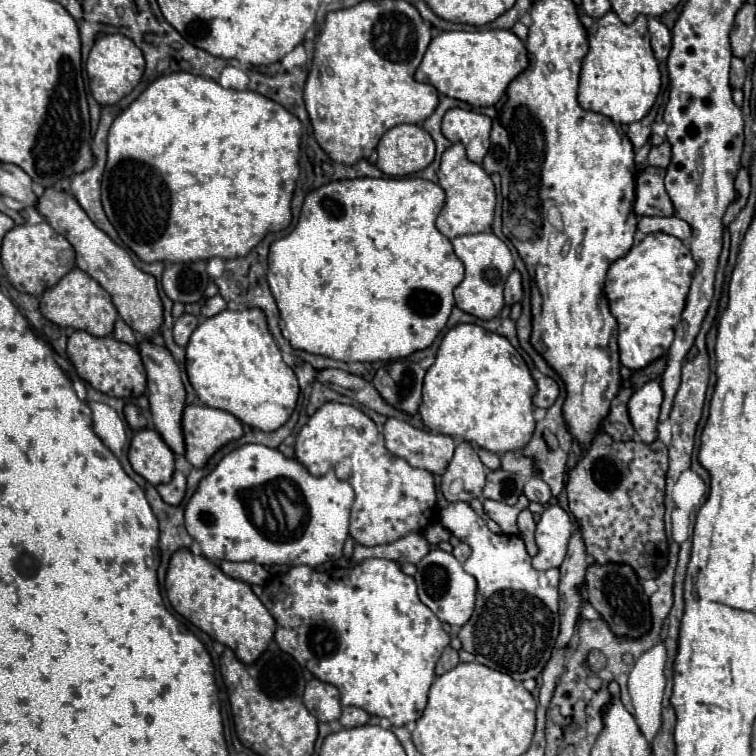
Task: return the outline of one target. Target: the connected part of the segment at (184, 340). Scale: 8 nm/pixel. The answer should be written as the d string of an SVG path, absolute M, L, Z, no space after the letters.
M182 314L176 324L174 324L174 340L178 346L186 346L188 344L188 338L190 334L194 332L194 328L198 326L198 318L192 316L192 314Z

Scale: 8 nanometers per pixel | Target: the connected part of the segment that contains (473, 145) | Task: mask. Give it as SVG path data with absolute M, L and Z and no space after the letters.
M452 108L442 118L442 134L450 142L462 142L470 160L482 164L490 148L492 118L464 108Z

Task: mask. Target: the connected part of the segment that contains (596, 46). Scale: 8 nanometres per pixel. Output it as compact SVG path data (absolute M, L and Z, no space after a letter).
M608 12L602 18L582 16L582 22L588 30L590 50L584 56L580 70L580 106L604 114L618 124L642 120L660 92L660 70L650 48L646 16L638 16L632 24L624 24L616 12Z

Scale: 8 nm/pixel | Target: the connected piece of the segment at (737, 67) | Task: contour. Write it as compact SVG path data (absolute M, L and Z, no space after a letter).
M732 58L732 66L730 66L730 86L734 90L742 88L744 84L744 78L746 78L746 68L744 68L744 62L740 58Z

